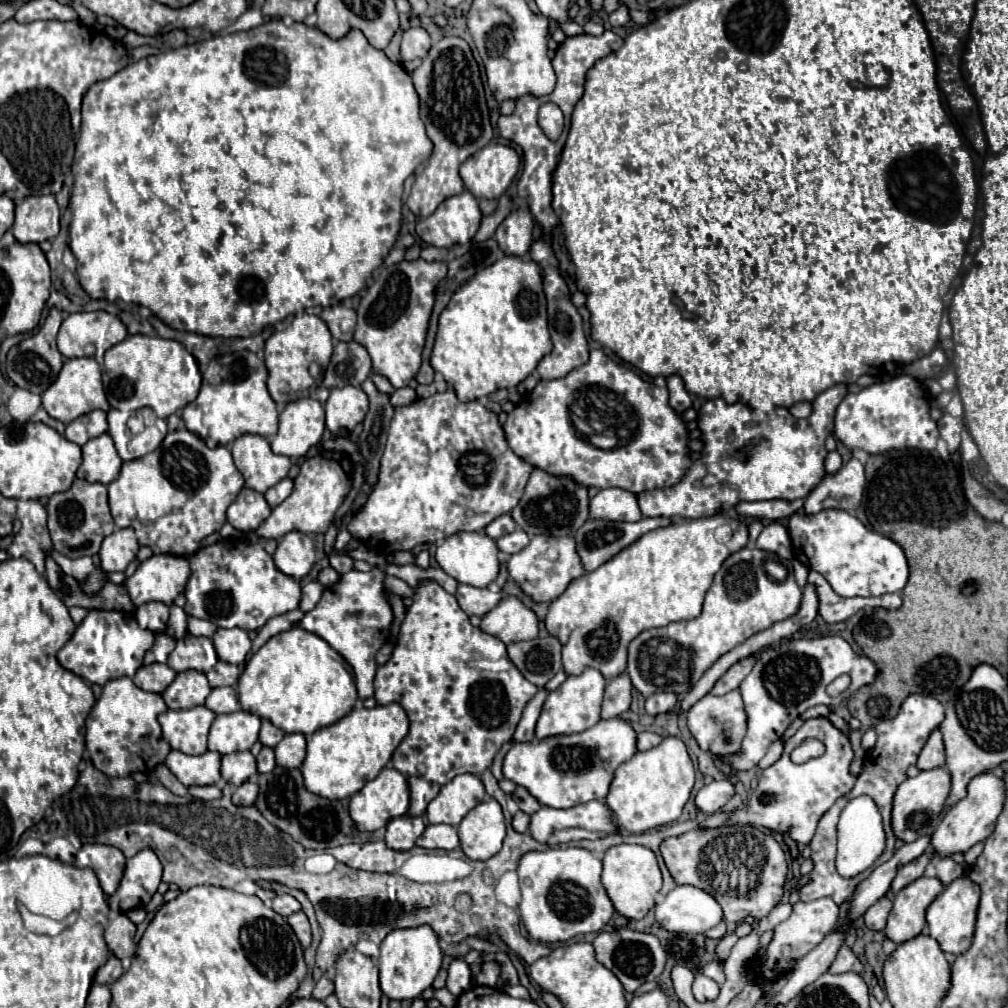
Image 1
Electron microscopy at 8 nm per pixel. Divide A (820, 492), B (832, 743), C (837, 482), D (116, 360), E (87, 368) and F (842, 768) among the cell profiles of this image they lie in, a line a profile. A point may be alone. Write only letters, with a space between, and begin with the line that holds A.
A C
B F
D
E

